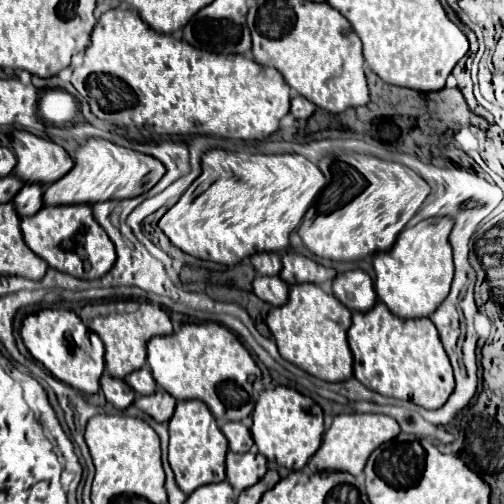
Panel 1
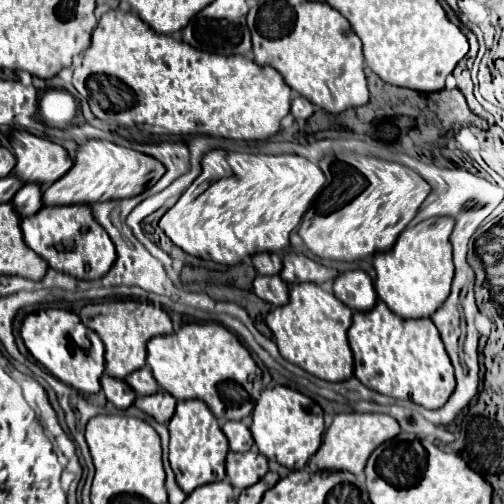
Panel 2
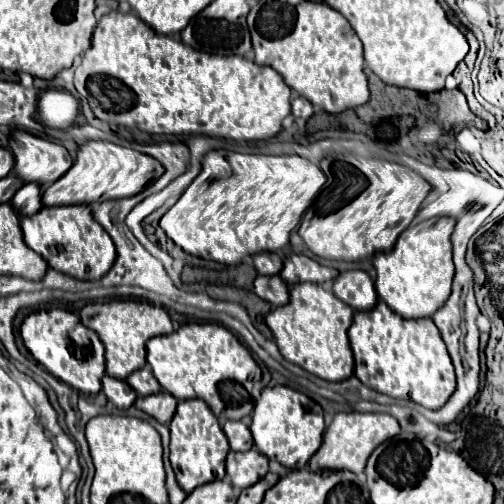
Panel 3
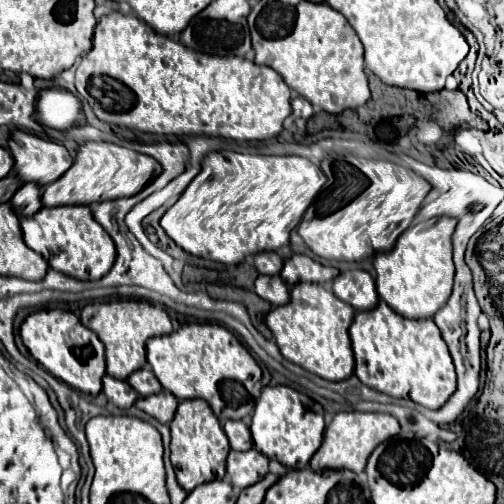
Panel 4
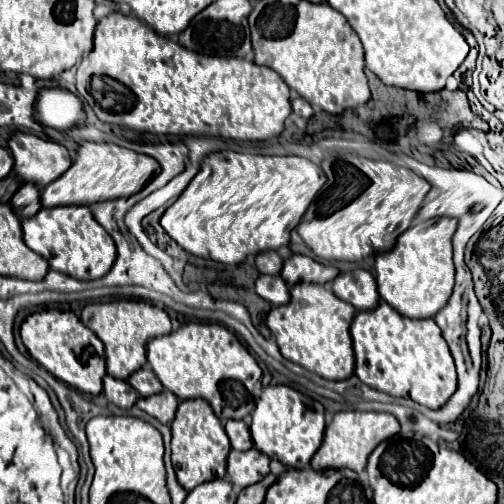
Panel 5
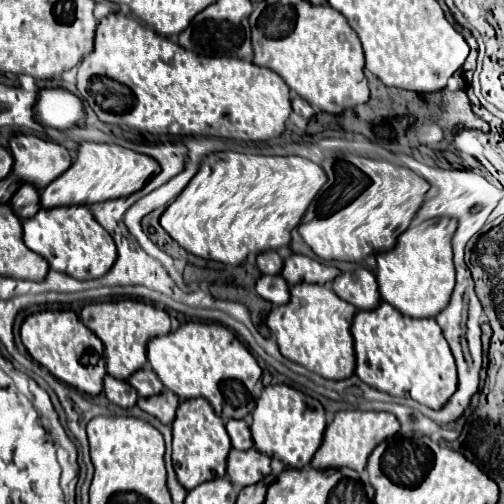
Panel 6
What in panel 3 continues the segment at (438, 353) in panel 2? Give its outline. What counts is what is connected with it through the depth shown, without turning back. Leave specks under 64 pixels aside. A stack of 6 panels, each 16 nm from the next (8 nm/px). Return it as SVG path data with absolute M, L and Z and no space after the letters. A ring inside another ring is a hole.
M380 300L368 312L354 312L348 338L354 352L356 378L376 392L402 400L412 398L416 404L436 410L456 388L454 366L440 332L430 318L402 318Z

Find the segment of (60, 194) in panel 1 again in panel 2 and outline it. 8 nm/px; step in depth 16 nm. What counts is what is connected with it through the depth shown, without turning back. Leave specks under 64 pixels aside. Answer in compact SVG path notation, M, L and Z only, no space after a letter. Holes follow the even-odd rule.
M88 140L76 152L76 162L72 170L50 184L44 190L44 206L62 206L62 204L94 204L104 200L132 198L156 184L164 176L164 166L148 156L130 148L122 148L108 140Z

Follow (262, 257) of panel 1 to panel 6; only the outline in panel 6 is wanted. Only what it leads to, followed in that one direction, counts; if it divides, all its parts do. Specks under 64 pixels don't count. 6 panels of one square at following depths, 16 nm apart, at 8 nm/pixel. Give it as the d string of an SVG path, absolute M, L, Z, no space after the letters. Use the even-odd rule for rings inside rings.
M262 252L256 256L256 266L262 274L280 274L282 258L276 252Z

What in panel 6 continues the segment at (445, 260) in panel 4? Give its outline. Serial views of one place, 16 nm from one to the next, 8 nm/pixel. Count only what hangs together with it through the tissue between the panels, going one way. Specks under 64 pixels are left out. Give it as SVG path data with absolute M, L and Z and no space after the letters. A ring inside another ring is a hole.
M432 218L408 228L392 250L376 254L376 280L382 300L410 318L436 316L448 304L454 288L454 262L450 244L454 232L454 218Z

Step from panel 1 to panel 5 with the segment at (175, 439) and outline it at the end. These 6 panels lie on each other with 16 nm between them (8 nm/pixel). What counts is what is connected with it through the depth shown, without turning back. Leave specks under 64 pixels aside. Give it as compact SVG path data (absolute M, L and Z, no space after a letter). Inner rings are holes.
M202 398L182 400L172 422L172 464L180 486L190 492L202 482L224 478L228 452L230 452L228 436L222 428L222 422L212 412L210 404Z

